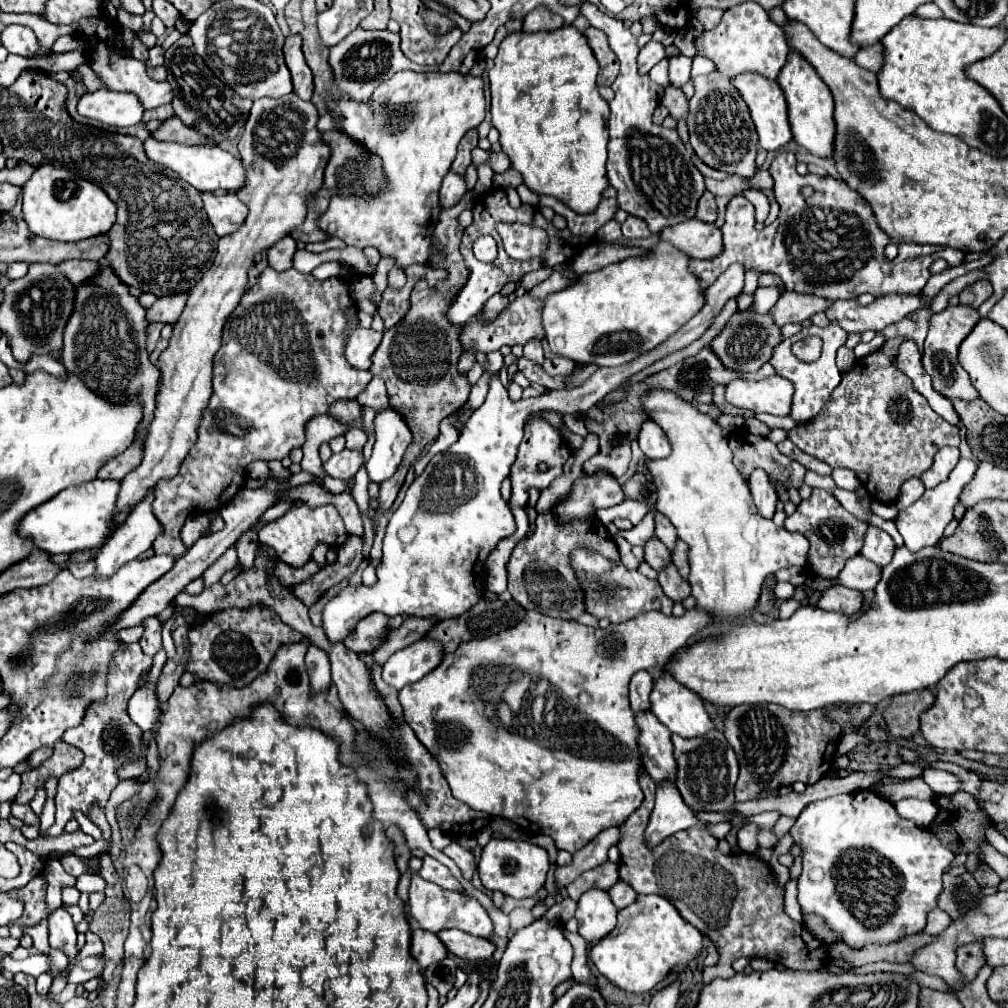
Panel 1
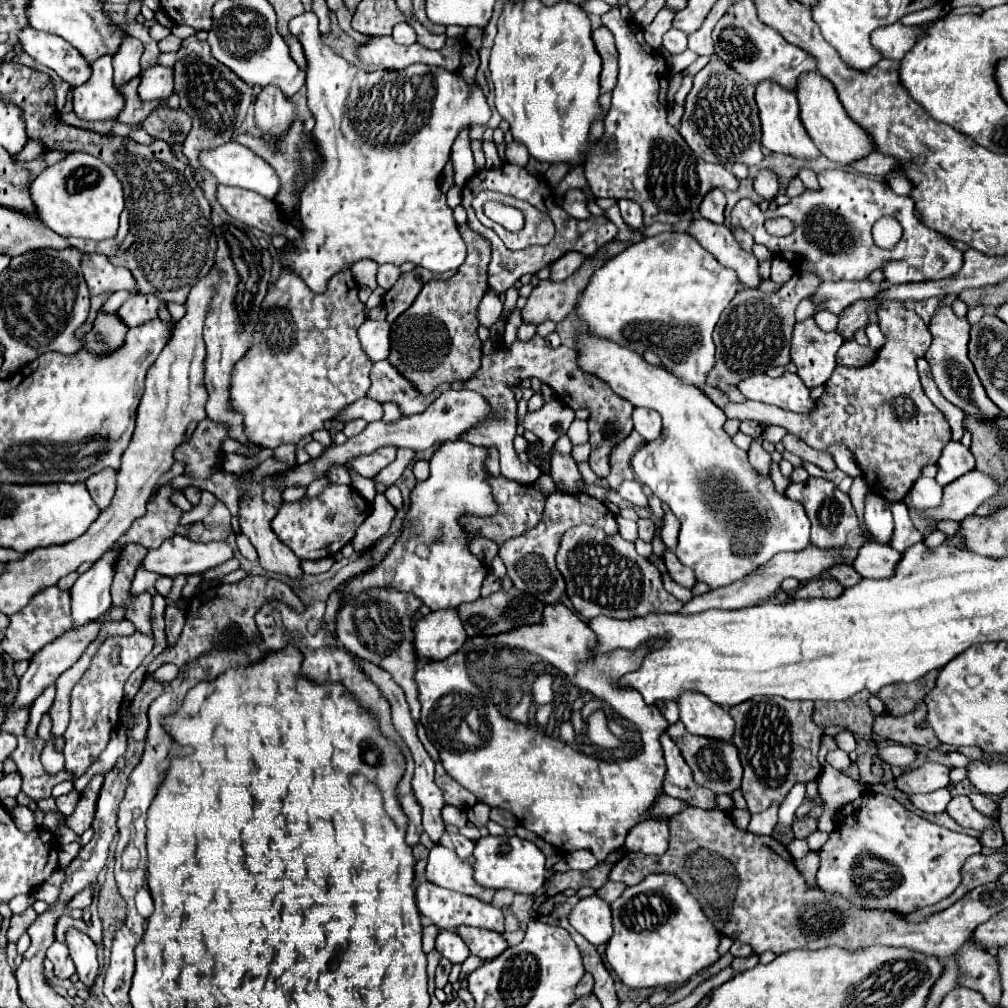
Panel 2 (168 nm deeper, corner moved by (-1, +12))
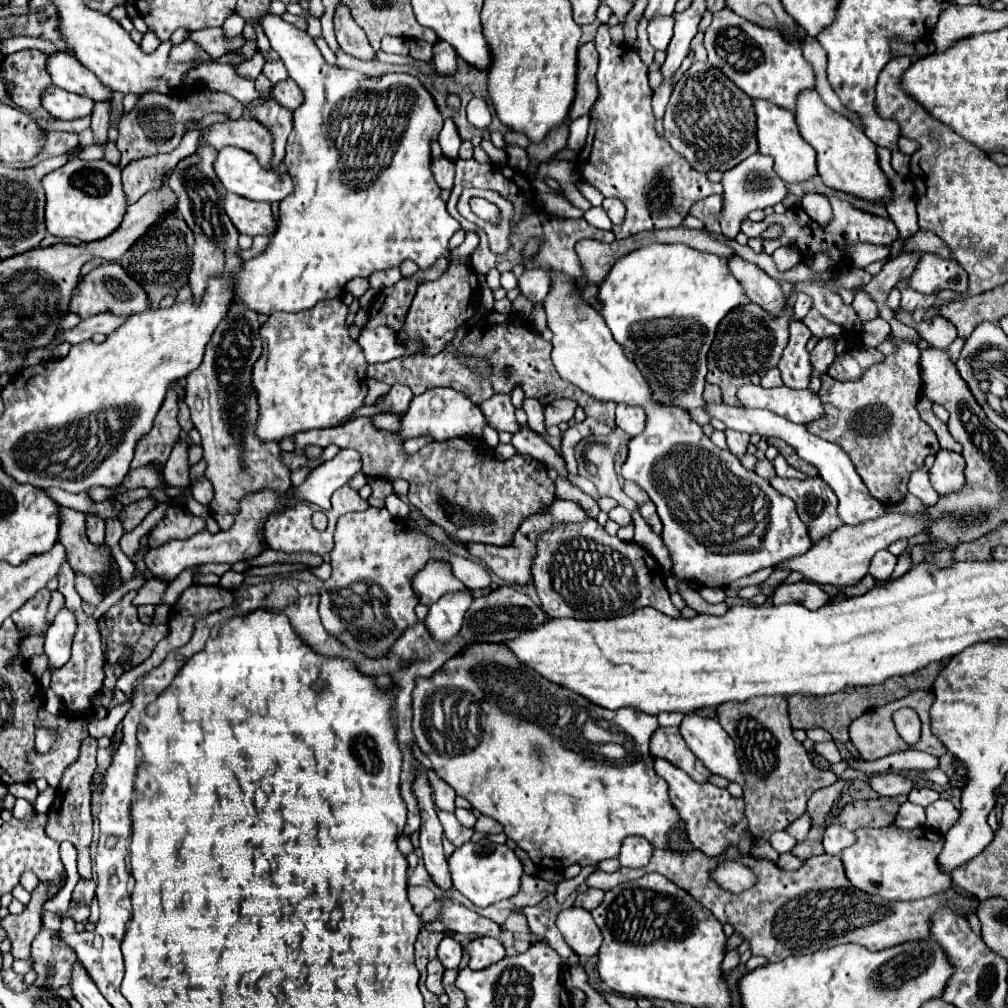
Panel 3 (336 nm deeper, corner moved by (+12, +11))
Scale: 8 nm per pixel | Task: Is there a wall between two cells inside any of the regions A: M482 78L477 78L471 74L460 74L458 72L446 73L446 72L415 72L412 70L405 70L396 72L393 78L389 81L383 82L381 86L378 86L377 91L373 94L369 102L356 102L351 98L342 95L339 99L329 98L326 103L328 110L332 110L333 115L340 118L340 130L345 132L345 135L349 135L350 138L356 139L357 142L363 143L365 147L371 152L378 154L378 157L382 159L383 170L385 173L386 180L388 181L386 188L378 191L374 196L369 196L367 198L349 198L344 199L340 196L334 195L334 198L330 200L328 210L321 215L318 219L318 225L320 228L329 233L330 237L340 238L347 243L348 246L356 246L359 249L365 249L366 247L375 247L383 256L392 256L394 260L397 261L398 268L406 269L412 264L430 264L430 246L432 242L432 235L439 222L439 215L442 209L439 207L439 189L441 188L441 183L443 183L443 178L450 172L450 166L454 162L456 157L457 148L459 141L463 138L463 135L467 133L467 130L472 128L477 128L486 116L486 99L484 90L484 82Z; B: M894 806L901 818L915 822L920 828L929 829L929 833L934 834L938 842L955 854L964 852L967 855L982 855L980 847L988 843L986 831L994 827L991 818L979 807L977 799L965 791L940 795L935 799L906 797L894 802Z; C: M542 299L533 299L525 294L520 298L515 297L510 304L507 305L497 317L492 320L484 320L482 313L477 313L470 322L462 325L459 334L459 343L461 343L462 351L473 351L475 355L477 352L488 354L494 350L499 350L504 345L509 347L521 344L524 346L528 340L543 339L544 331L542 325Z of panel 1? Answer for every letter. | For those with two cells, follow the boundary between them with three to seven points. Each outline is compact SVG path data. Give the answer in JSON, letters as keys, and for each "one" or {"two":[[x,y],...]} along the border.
{"A":"one","B":{"two":[[935,799],[937,811],[928,824],[928,828]]},"C":"one"}

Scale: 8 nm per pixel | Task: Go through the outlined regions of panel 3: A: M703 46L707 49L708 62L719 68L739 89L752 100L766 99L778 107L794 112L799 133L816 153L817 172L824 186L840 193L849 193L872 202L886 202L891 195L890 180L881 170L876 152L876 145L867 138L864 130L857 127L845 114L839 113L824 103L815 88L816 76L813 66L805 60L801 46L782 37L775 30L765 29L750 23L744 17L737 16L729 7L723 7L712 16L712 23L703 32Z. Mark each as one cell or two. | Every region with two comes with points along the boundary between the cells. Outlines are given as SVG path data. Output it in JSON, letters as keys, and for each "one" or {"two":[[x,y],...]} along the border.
{"A":{"two":[[814,88],[805,88],[796,97],[794,111]]}}

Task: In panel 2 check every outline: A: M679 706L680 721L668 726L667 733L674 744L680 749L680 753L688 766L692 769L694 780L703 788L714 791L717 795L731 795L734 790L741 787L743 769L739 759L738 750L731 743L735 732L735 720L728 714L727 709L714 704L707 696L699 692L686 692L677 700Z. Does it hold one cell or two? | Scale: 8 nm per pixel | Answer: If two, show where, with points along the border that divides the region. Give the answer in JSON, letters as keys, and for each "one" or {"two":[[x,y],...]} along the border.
{"A":{"two":[[680,721],[695,735],[730,742]]}}

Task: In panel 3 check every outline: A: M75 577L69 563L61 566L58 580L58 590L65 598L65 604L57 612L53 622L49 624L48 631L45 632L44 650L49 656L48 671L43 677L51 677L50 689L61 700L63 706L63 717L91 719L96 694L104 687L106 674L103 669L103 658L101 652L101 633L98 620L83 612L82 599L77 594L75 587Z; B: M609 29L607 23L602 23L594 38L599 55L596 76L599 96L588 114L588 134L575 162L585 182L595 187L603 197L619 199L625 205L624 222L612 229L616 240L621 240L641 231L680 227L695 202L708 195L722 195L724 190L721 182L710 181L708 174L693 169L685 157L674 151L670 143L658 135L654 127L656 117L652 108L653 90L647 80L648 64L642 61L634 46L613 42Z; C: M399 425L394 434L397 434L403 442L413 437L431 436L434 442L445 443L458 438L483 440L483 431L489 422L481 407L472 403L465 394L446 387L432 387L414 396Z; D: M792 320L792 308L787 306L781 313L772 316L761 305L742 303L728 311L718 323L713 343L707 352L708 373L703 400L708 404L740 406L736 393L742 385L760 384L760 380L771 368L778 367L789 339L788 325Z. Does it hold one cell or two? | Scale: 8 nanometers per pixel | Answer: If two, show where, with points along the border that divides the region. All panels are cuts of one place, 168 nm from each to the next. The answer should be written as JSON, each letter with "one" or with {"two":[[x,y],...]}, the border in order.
{"A":{"two":[[65,604],[74,612],[77,626],[72,638],[69,658],[51,673],[51,677]]},"B":"one","C":"one","D":{"two":[[706,383],[711,382],[720,388],[722,401]]}}

